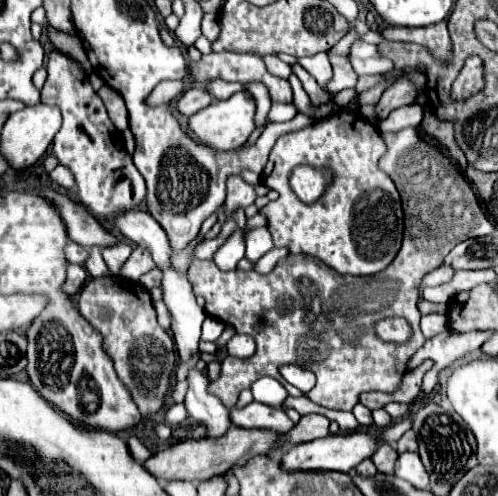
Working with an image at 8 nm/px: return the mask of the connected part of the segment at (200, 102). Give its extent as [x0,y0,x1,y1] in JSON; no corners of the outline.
[177,87,213,117]

